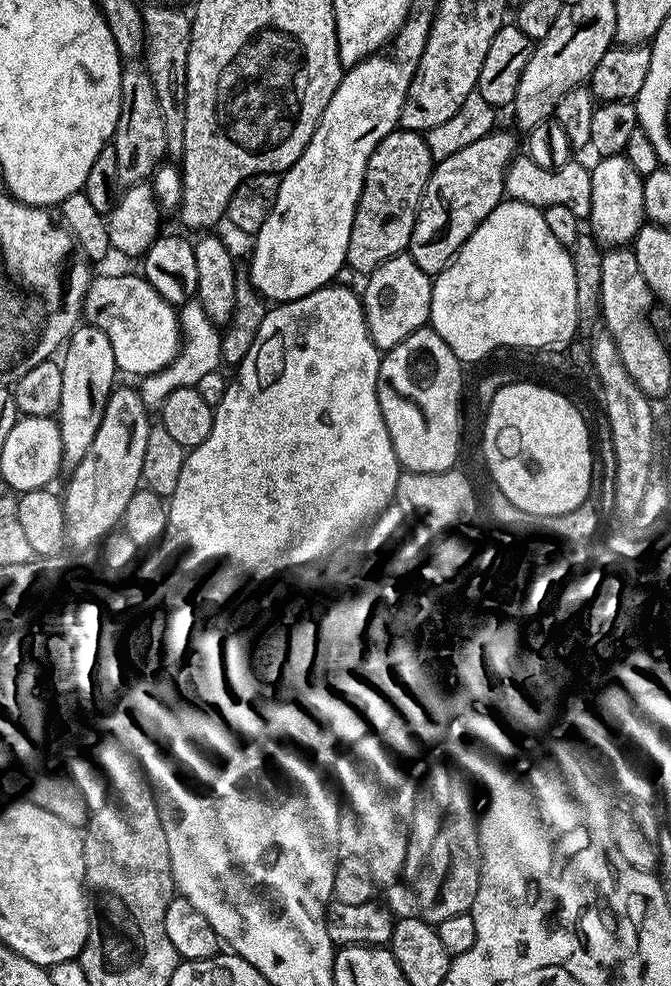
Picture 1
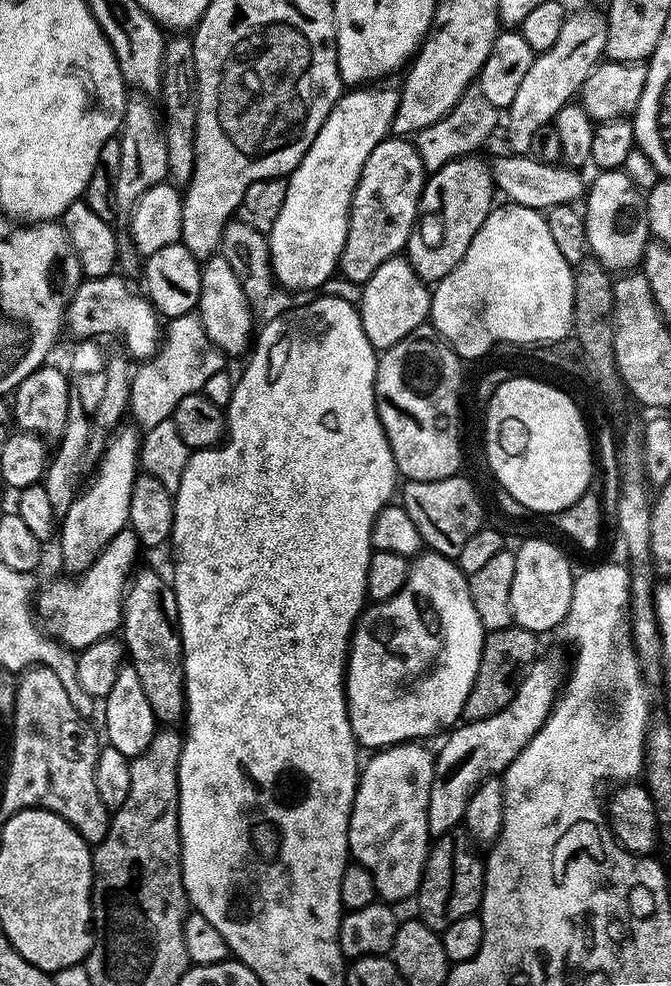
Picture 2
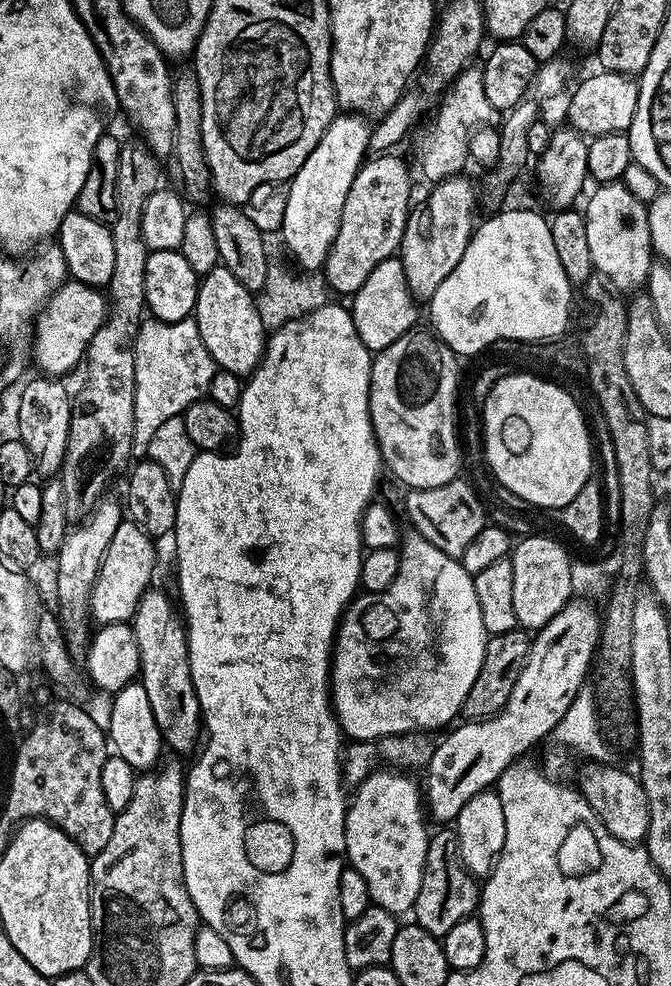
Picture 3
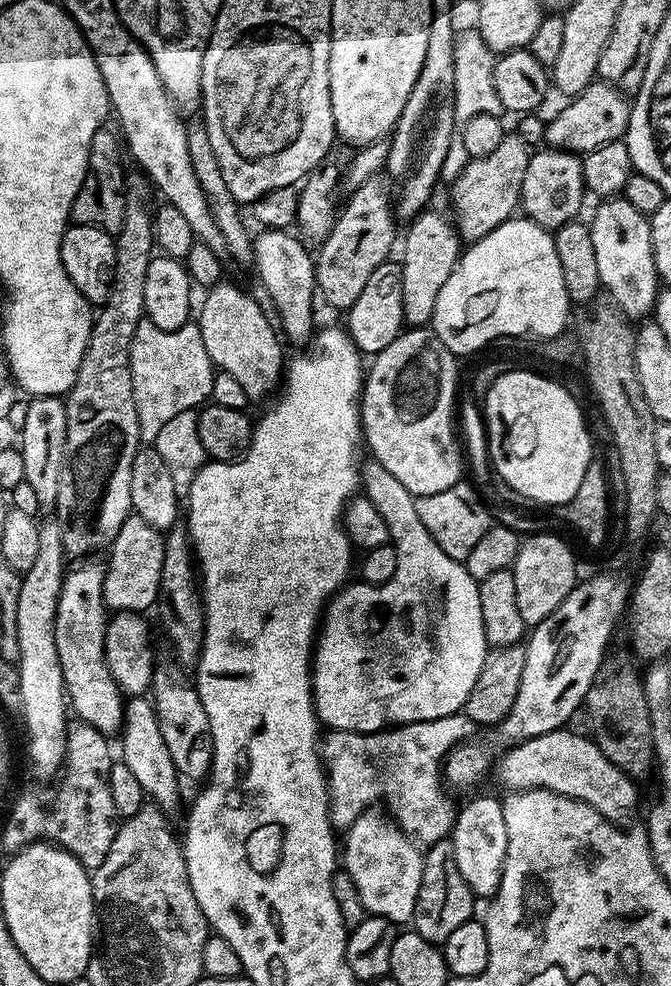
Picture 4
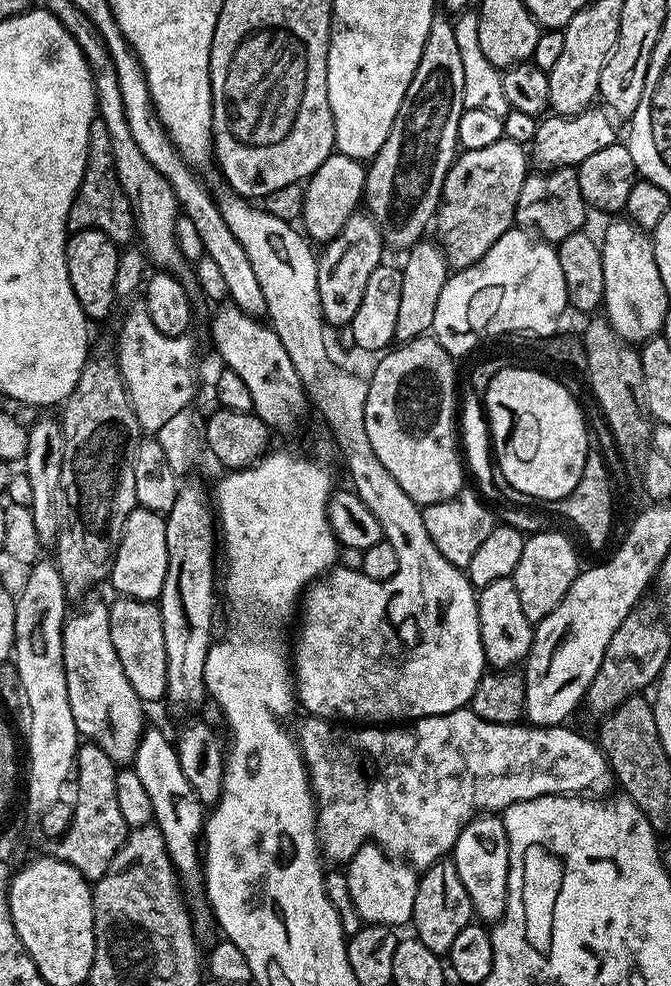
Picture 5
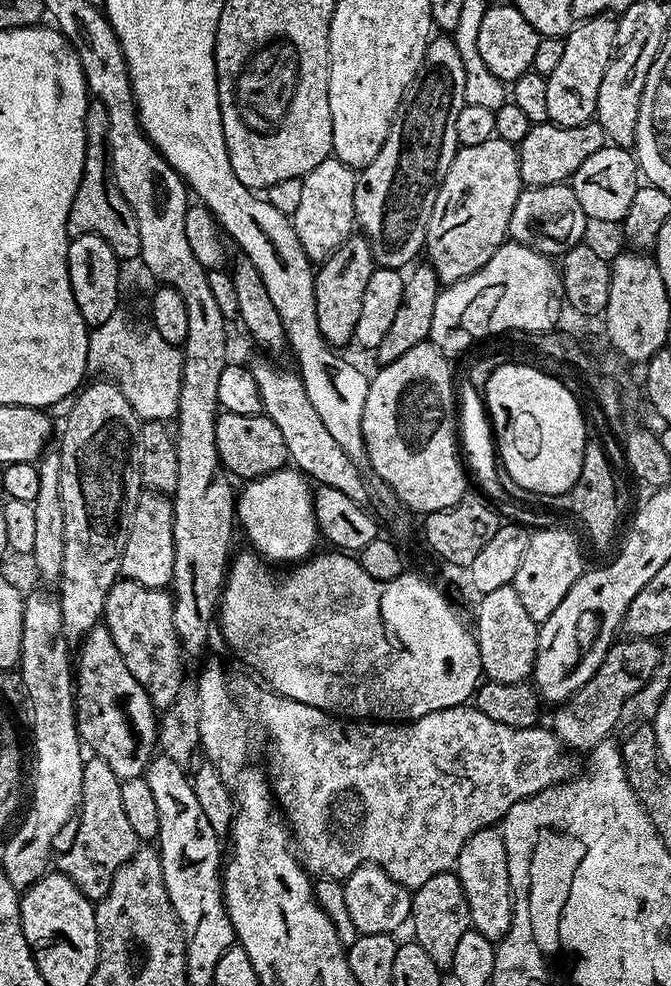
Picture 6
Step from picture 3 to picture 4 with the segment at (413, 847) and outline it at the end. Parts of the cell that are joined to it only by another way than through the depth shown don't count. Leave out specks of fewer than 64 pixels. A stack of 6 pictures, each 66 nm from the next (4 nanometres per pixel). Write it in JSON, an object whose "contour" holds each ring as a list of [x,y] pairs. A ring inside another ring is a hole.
{"contour":[[[365,814],[346,830],[342,840],[342,868],[354,878],[358,896],[369,916],[381,916],[397,926],[409,923],[418,902],[418,886],[422,886],[424,852],[421,845],[400,829],[395,819]]]}

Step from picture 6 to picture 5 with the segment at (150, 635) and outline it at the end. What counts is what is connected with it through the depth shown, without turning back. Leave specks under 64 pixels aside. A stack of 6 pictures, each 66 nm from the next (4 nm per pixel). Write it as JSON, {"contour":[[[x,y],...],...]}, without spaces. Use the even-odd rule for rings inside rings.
{"contour":[[[116,598],[111,601],[108,609],[110,614],[110,638],[114,638],[114,650],[118,650],[118,662],[122,662],[122,670],[134,686],[134,690],[140,695],[141,700],[165,699],[168,691],[168,679],[166,678],[166,642],[162,638],[162,618],[159,607],[151,600],[130,600],[127,598]]]}

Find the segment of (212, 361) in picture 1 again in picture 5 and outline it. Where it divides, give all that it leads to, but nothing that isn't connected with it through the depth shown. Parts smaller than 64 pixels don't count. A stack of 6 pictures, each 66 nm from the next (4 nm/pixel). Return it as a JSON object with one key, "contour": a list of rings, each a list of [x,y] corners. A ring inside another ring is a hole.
{"contour":[[[136,302],[128,308],[124,321],[120,324],[120,333],[116,336],[116,352],[114,359],[120,367],[128,397],[132,403],[134,414],[138,418],[141,433],[155,434],[160,431],[171,417],[183,408],[189,407],[196,396],[196,344],[191,335],[171,336],[162,334],[154,322],[150,322],[150,314],[142,302]]]}

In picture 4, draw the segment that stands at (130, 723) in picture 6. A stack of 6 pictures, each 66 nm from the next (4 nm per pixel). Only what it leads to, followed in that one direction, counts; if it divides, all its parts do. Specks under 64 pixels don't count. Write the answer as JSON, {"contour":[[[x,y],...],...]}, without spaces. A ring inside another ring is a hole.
{"contour":[[[84,558],[77,564],[77,568],[69,567],[64,573],[56,611],[56,645],[62,678],[71,711],[75,715],[77,712],[83,723],[105,734],[119,733],[124,727],[126,696],[113,680],[104,653],[110,619],[104,602],[105,565],[96,558]]]}

